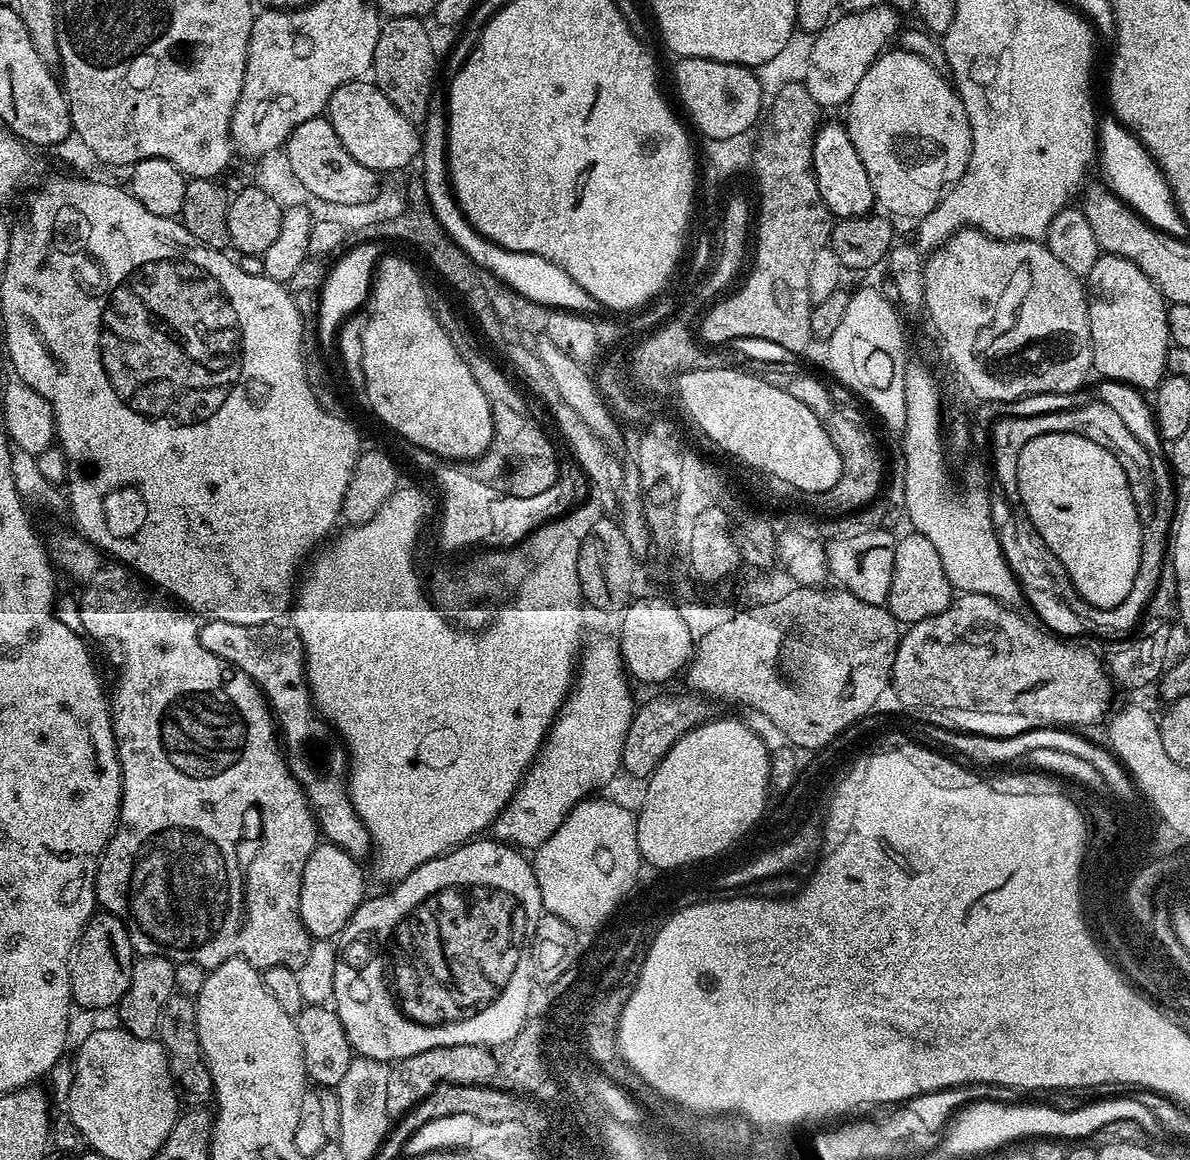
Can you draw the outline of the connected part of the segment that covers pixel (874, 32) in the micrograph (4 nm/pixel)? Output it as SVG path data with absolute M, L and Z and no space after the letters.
M880 2L876 7L861 12L837 15L821 32L815 33L807 49L809 65L802 83L806 90L810 90L810 98L814 98L821 109L847 105L854 90L858 90L858 82L862 82L862 74L866 74L876 57L891 45L888 43L897 39L902 28L900 18L902 16L899 11Z

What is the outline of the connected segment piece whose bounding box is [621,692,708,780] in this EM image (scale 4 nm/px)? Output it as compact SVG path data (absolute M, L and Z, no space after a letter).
M685 693L658 696L635 709L630 730L627 731L623 742L621 769L625 773L628 772L641 780L648 779L661 764L662 758L672 749L674 742L707 719L708 713L706 713L705 706L699 701L701 699L697 695Z

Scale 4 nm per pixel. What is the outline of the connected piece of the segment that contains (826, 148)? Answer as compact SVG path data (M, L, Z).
M821 123L814 138L812 173L816 175L816 189L820 191L820 199L833 217L867 216L873 211L874 197L866 166L862 166L862 158L858 158L858 150L854 150L848 129L843 123Z

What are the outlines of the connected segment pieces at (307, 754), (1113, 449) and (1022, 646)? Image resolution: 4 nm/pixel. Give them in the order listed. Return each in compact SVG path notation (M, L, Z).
M204 620L199 625L200 641L206 650L210 650L210 654L242 670L259 686L269 709L274 713L288 769L312 805L323 839L329 844L337 844L346 850L346 854L364 858L367 852L373 851L372 839L358 818L348 794L348 749L312 703L312 693L308 690L308 677L304 671L304 643L295 628L279 628L278 625L273 622L238 626L234 622Z
M1092 398L1089 404L1077 403L1070 409L1058 410L1056 413L1064 416L1066 434L1078 434L1082 438L1090 438L1090 442L1098 442L1098 446L1102 446L1102 450L1110 450L1110 454L1114 454L1114 458L1118 458L1118 466L1122 466L1122 470L1126 474L1130 494L1134 498L1136 509L1140 512L1141 521L1151 521L1155 502L1154 470L1151 466L1151 456L1145 447L1134 438L1134 435L1130 434L1129 427L1121 421L1113 408L1104 405L1097 398Z
M966 592L957 595L953 599L952 605L946 610L942 610L942 614L931 616L922 622L911 625L899 637L897 654L892 667L891 691L893 693L896 691L897 698L908 708L933 708L934 711L941 712L949 720L945 721L953 729L962 732L979 732L982 736L1013 736L1014 734L1022 734L1031 728L1080 726L1076 724L1096 724L1100 719L1103 721L1109 715L1108 699L1111 698L1112 692L1108 689L1110 677L1105 665L1102 663L1101 657L1099 655L1095 656L1092 652L1087 652L1084 648L1075 648L1072 645L1075 643L1065 642L1063 639L1049 634L1043 627L1037 626L1038 628L1035 628L1030 621L1023 620L1020 615L1019 611L1002 606L994 597L987 596L986 594Z

